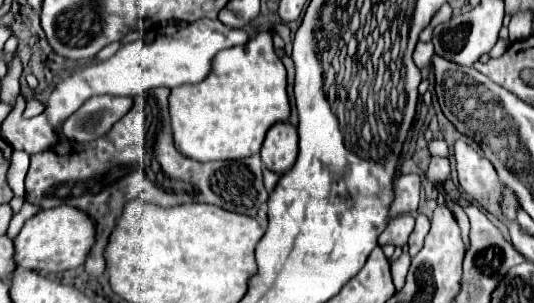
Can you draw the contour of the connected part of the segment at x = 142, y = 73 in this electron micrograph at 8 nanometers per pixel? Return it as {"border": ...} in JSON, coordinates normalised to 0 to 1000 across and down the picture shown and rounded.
{"border":[[[376,59],[324,112],[294,119],[283,139],[257,132],[257,139],[227,145],[227,158],[208,191],[170,211],[155,231],[144,231],[129,257],[114,264],[99,290],[92,330],[84,337],[81,370],[92,396],[92,409],[99,422],[110,422],[118,409],[118,396],[125,383],[133,383],[140,363],[148,363],[148,350],[155,350],[155,337],[170,317],[208,310],[208,317],[245,317],[249,323],[249,317],[260,317],[294,284],[328,290],[328,284],[343,284],[343,277],[369,277],[391,244],[395,198],[410,165],[459,145],[463,132],[466,132],[466,119],[459,99],[429,92],[429,86],[414,79],[410,66]]]}

